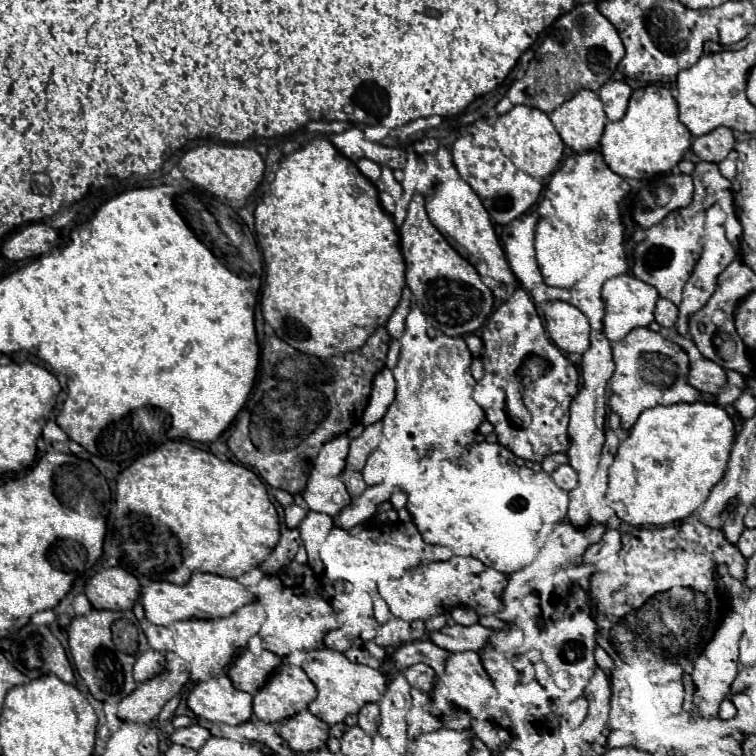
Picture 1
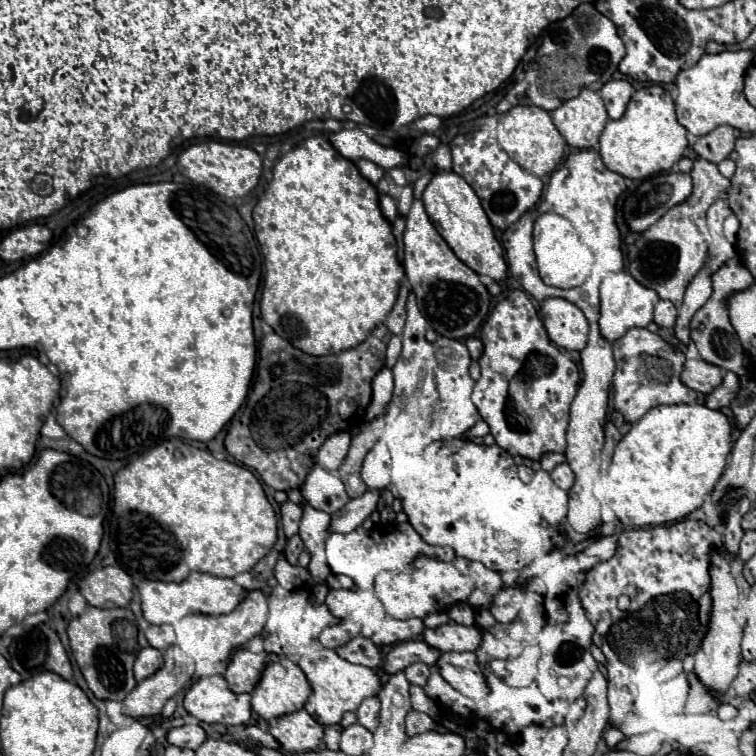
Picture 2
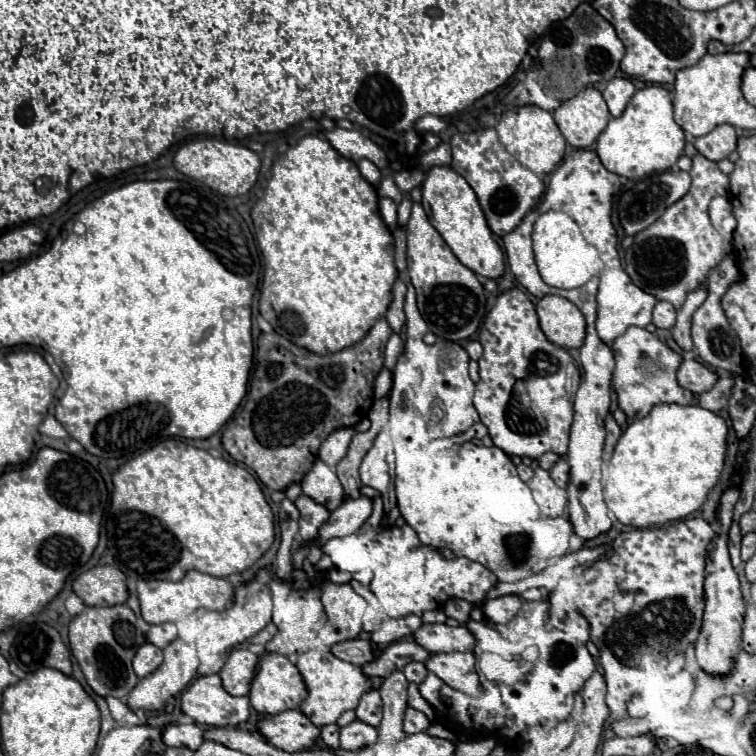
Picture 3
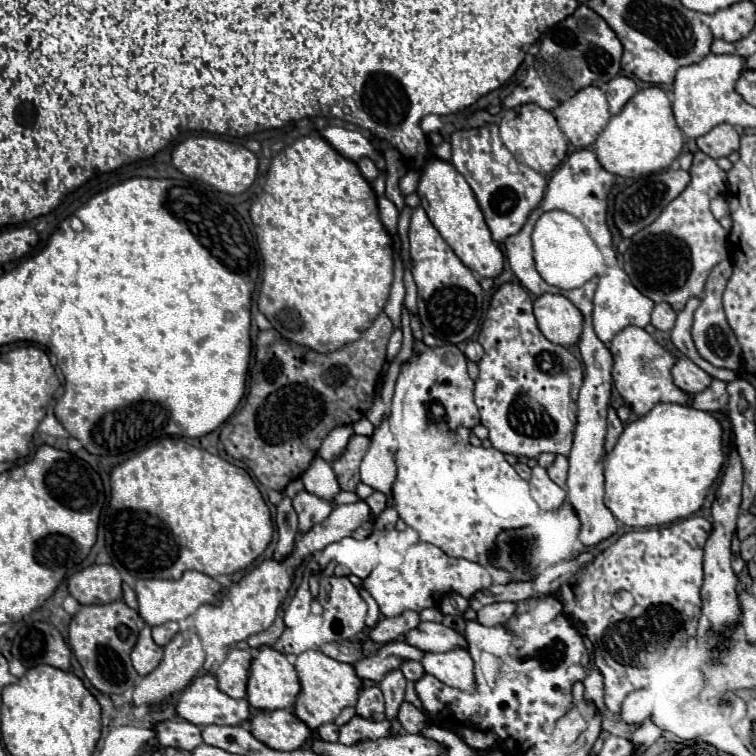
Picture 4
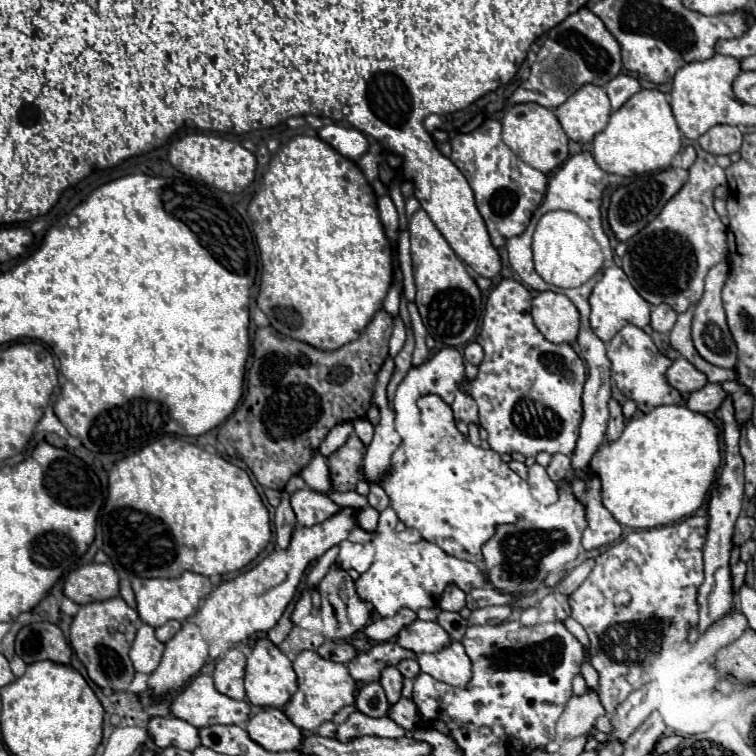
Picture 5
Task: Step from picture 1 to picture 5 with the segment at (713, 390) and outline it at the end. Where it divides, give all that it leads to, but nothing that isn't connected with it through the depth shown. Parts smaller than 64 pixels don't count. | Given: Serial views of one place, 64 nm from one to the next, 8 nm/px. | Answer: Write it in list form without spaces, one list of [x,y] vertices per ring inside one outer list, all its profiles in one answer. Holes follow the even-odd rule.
[[[678,358],[672,362],[672,366],[666,370],[666,380],[678,392],[694,392],[708,382],[706,376],[698,372],[686,358]]]

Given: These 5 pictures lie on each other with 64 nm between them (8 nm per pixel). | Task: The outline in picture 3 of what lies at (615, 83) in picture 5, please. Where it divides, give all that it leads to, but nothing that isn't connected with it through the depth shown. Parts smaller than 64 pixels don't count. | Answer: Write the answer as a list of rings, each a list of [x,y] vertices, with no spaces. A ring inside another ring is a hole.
[[[612,78],[604,90],[604,100],[610,108],[612,116],[620,116],[622,110],[626,108],[628,100],[634,94],[634,84],[628,78]]]

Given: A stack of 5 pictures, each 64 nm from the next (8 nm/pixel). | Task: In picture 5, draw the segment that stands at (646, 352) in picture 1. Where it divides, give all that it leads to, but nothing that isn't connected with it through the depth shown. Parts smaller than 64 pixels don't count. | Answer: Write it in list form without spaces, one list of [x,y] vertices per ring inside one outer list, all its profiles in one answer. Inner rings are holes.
[[[626,324],[608,344],[606,344],[606,354],[612,362],[612,378],[616,380],[616,386],[630,398],[636,400],[638,410],[642,412],[650,412],[658,406],[664,404],[680,404],[682,396],[678,390],[674,390],[672,386],[668,386],[666,382],[666,368],[672,364],[666,356],[662,356],[658,352],[658,348],[654,346],[652,338],[638,326],[634,324]]]

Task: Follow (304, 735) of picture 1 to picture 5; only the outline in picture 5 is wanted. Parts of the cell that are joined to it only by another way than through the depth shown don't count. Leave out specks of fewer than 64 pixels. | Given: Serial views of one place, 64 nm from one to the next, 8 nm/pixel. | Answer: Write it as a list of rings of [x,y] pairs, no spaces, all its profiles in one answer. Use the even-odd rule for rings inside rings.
[[[266,708],[246,722],[248,736],[270,752],[296,750],[302,744],[302,732],[284,716],[280,708]]]

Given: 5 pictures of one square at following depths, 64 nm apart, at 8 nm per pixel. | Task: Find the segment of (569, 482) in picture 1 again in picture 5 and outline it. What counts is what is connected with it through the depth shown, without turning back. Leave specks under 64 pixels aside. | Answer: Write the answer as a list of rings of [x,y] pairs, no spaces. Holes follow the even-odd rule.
[[[554,454],[546,470],[554,482],[560,482],[564,476],[568,476],[568,472],[572,472],[572,460],[566,454]]]

